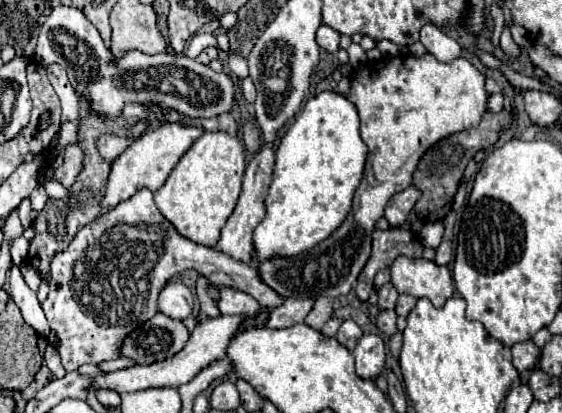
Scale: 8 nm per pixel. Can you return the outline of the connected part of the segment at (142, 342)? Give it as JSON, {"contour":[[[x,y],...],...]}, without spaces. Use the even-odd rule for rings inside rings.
{"contour":[[[157,313],[143,323],[143,327],[137,327],[131,335],[127,335],[127,339],[123,339],[119,353],[135,365],[151,365],[179,353],[187,339],[189,331],[181,321]]]}

